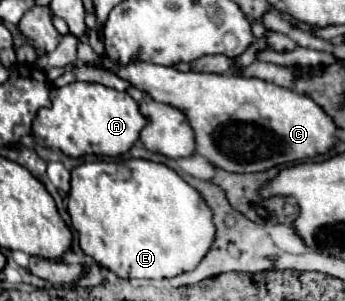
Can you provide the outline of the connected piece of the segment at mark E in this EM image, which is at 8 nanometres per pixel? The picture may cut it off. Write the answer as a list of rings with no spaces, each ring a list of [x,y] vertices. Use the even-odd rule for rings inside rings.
[[[129,159],[123,163],[117,161],[93,161],[93,163],[83,163],[79,167],[75,167],[71,171],[71,221],[73,227],[79,233],[79,245],[81,249],[93,257],[101,267],[115,271],[119,277],[127,277],[127,279],[167,279],[167,277],[175,277],[181,275],[185,271],[193,271],[201,259],[207,255],[207,251],[211,249],[213,241],[215,241],[215,225],[213,225],[213,217],[211,217],[211,207],[207,205],[207,201],[203,201],[203,197],[199,197],[199,191],[195,187],[191,187],[187,181],[183,181],[171,167],[163,165],[163,163],[153,163],[153,161],[145,161],[145,159]],[[121,169],[129,171],[125,175],[117,175]]]

